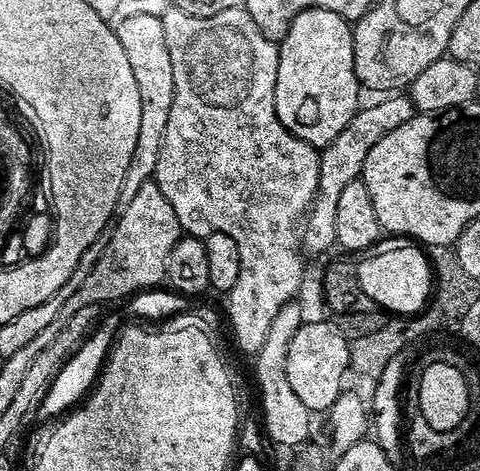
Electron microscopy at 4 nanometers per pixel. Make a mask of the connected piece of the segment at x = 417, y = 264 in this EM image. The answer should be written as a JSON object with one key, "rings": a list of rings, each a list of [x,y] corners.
{"rings":[[[379,241],[374,244],[369,253],[357,260],[356,266],[360,277],[360,286],[364,293],[372,297],[379,308],[392,311],[398,317],[413,317],[422,311],[430,302],[432,296],[432,264],[417,242],[394,241],[386,243]]]}

